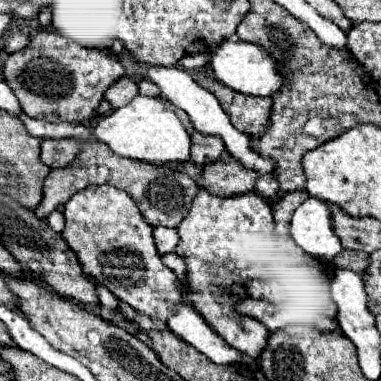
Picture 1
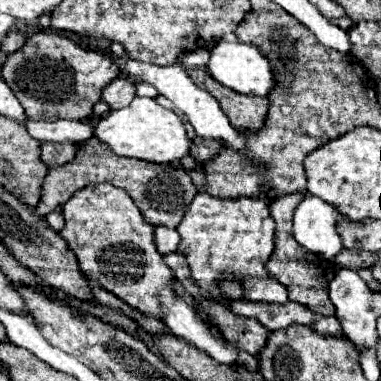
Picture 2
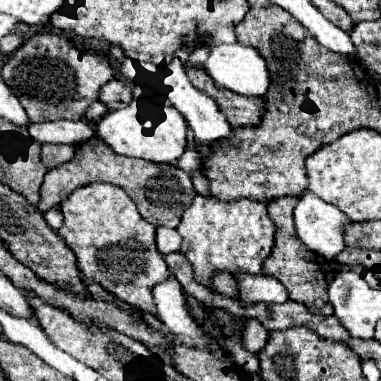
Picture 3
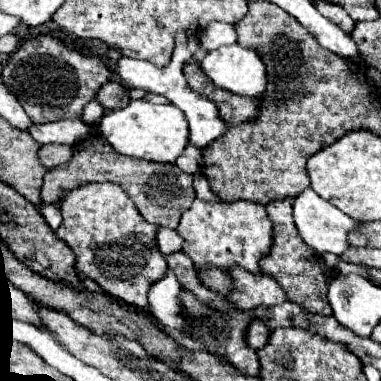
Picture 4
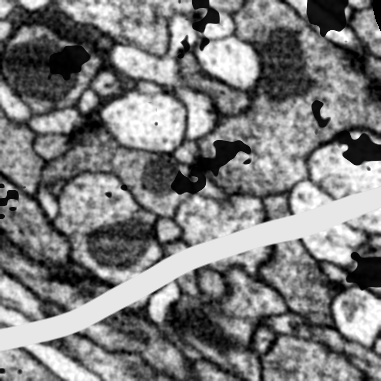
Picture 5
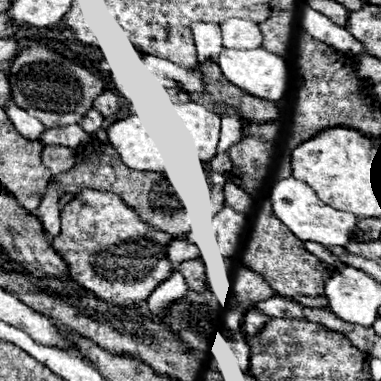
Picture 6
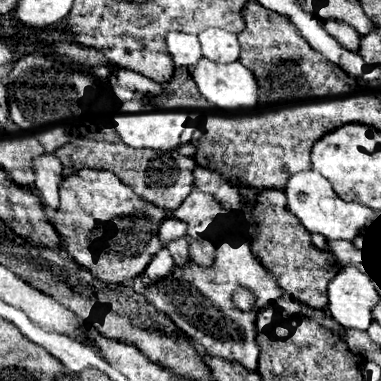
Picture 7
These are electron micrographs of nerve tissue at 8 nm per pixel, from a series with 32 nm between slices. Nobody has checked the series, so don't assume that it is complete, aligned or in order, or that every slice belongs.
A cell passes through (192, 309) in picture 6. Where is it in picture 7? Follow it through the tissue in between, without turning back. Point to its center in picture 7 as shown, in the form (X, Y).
(200, 301)

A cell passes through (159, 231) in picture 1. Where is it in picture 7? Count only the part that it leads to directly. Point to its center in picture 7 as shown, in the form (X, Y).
(171, 229)

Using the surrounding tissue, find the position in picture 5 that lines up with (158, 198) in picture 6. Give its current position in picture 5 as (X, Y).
(150, 176)

